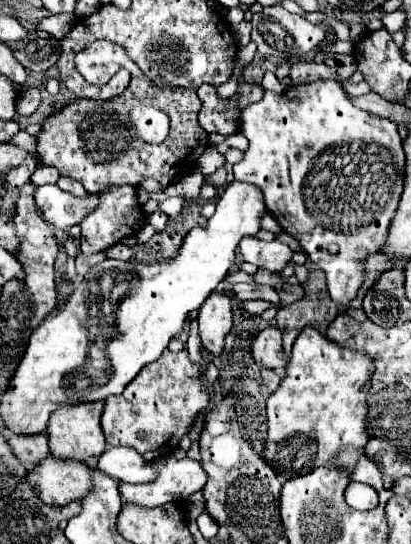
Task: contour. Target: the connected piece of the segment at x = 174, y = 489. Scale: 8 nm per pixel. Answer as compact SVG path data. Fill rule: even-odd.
M170 455L151 462L151 466L157 471L157 478L153 482L147 482L147 484L121 484L119 492L121 492L125 502L133 502L133 504L147 506L147 508L163 506L167 502L185 500L187 496L203 490L203 486L208 480L208 476L201 468L201 464L191 460L191 458L181 458L179 460Z

